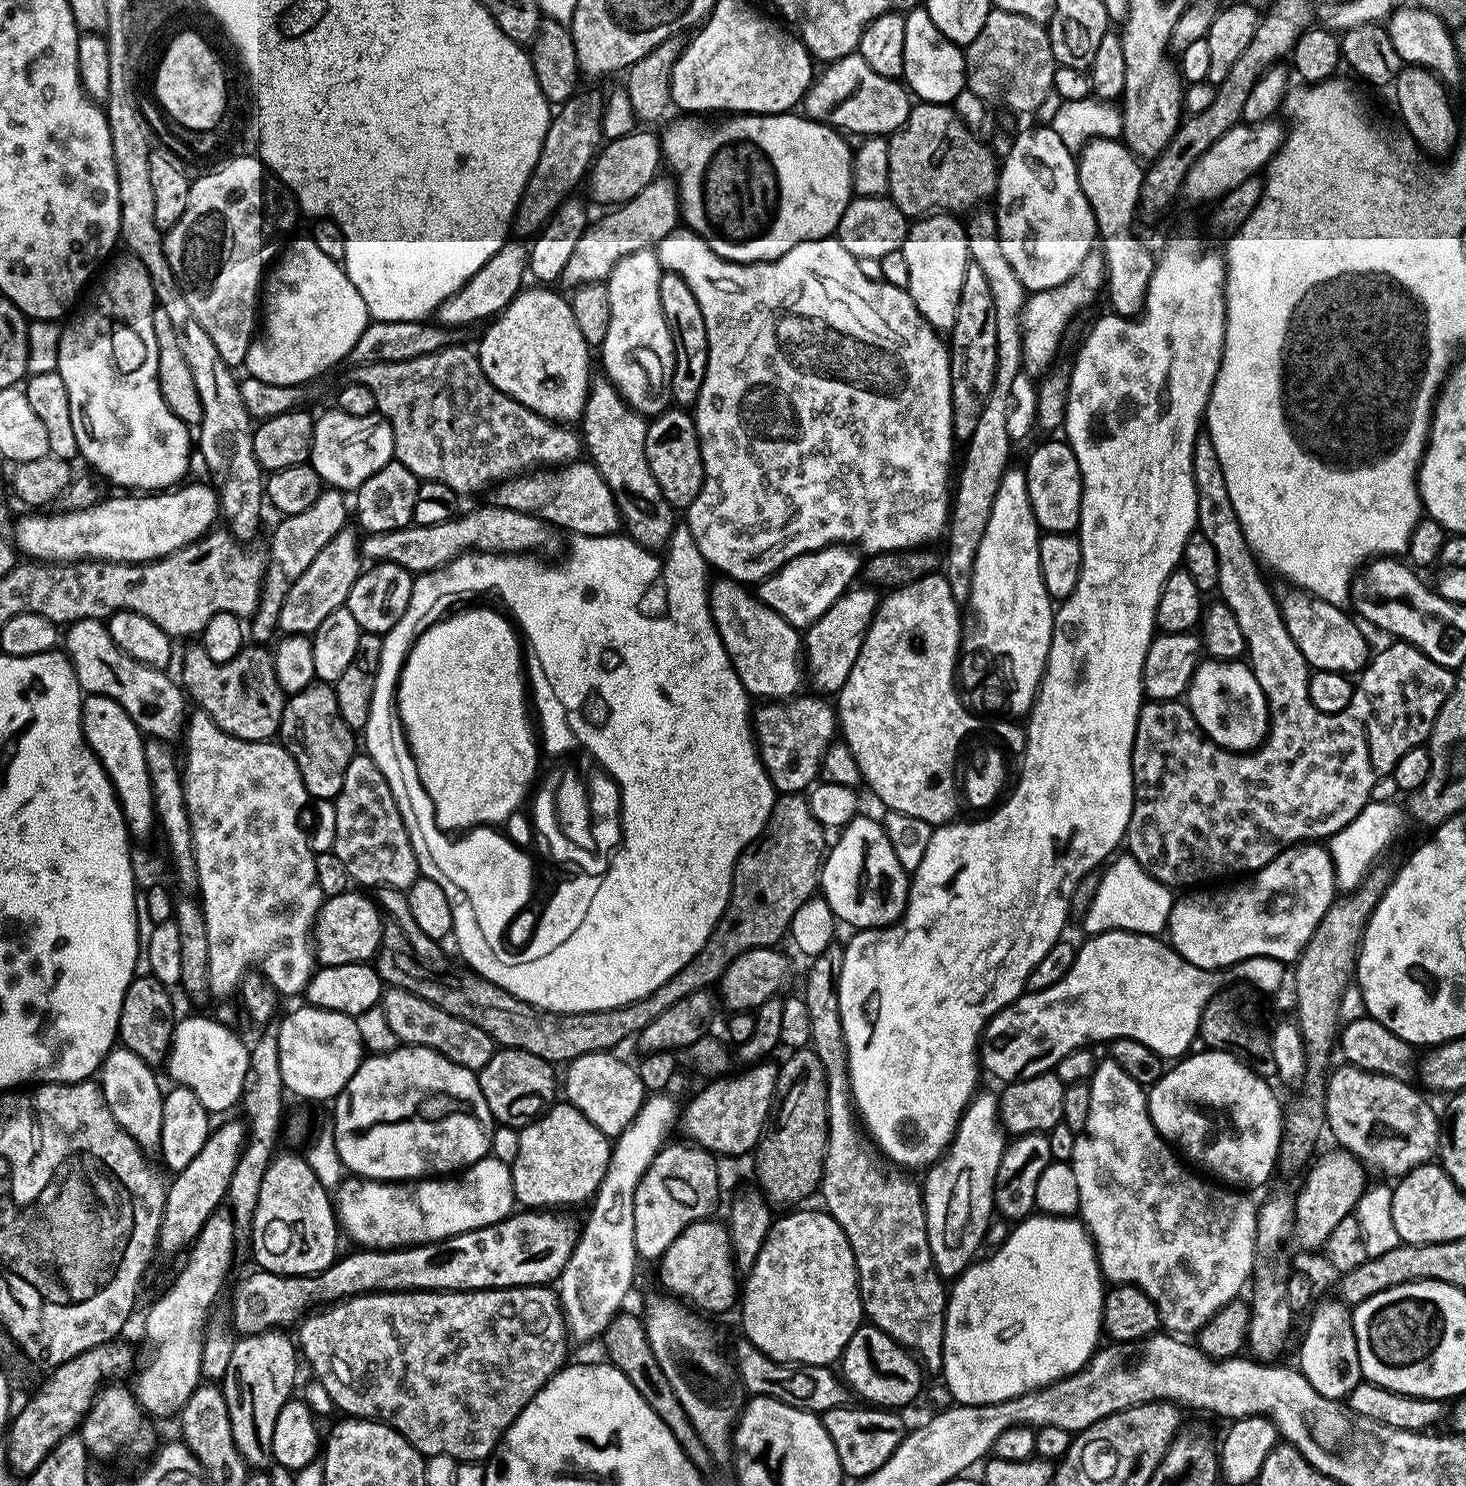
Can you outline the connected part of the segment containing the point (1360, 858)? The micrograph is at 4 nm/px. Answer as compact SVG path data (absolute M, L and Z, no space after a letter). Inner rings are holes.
M1371 801L1361 810L1358 818L1354 818L1354 822L1350 822L1345 828L1338 830L1333 836L1328 837L1326 847L1328 853L1332 856L1332 865L1334 866L1334 874L1336 875L1336 886L1341 893L1347 894L1353 892L1362 883L1368 871L1383 857L1380 855L1391 846L1392 839L1403 830L1406 816L1402 811L1401 805L1399 808L1397 804L1396 802Z

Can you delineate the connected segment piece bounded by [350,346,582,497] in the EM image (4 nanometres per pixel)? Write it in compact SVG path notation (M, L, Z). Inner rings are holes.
M449 346L447 348L442 348L434 354L410 358L406 362L358 364L351 369L351 383L366 386L366 390L370 390L370 394L374 394L374 402L376 403L379 415L383 416L384 419L387 420L388 425L392 427L392 454L398 463L402 466L406 466L406 470L410 470L421 481L433 480L434 482L442 482L446 486L450 486L450 490L454 490L461 497L464 497L470 495L471 492L486 491L485 493L487 493L489 489L497 484L501 484L504 480L508 480L512 476L519 476L529 470L535 469L537 466L563 466L581 459L582 436L577 429L576 432L572 429L575 427L557 426L553 421L546 419L542 414L538 414L534 410L522 406L522 402L518 402L514 398L502 394L502 390L498 390L492 385L490 378L486 378L486 374L480 365L479 355L477 355L473 349L471 352L468 348L456 347L457 346Z

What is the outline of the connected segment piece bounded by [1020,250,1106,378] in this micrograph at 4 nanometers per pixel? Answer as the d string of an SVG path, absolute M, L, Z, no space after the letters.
M1094 250L1078 266L1076 273L1062 286L1051 288L1045 292L1033 292L1024 301L1024 313L1020 315L1020 329L1024 343L1024 367L1033 378L1039 378L1057 363L1056 351L1064 340L1064 331L1072 324L1076 312L1088 308L1096 300L1096 295L1101 295L1106 284L1106 269L1104 257L1099 251Z

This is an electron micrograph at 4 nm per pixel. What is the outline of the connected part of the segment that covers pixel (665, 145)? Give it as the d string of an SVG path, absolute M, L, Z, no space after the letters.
M732 114L713 128L703 128L699 119L682 118L677 124L669 126L662 132L662 156L670 167L676 171L674 183L680 198L680 215L683 223L692 231L697 232L701 238L718 254L723 260L733 260L739 264L757 264L760 260L777 260L786 250L798 246L803 240L820 240L824 236L832 236L835 233L838 222L846 210L848 201L853 199L852 191L852 154L853 149L843 135L837 129L820 123L819 120L810 120L803 114L783 115L749 115Z

